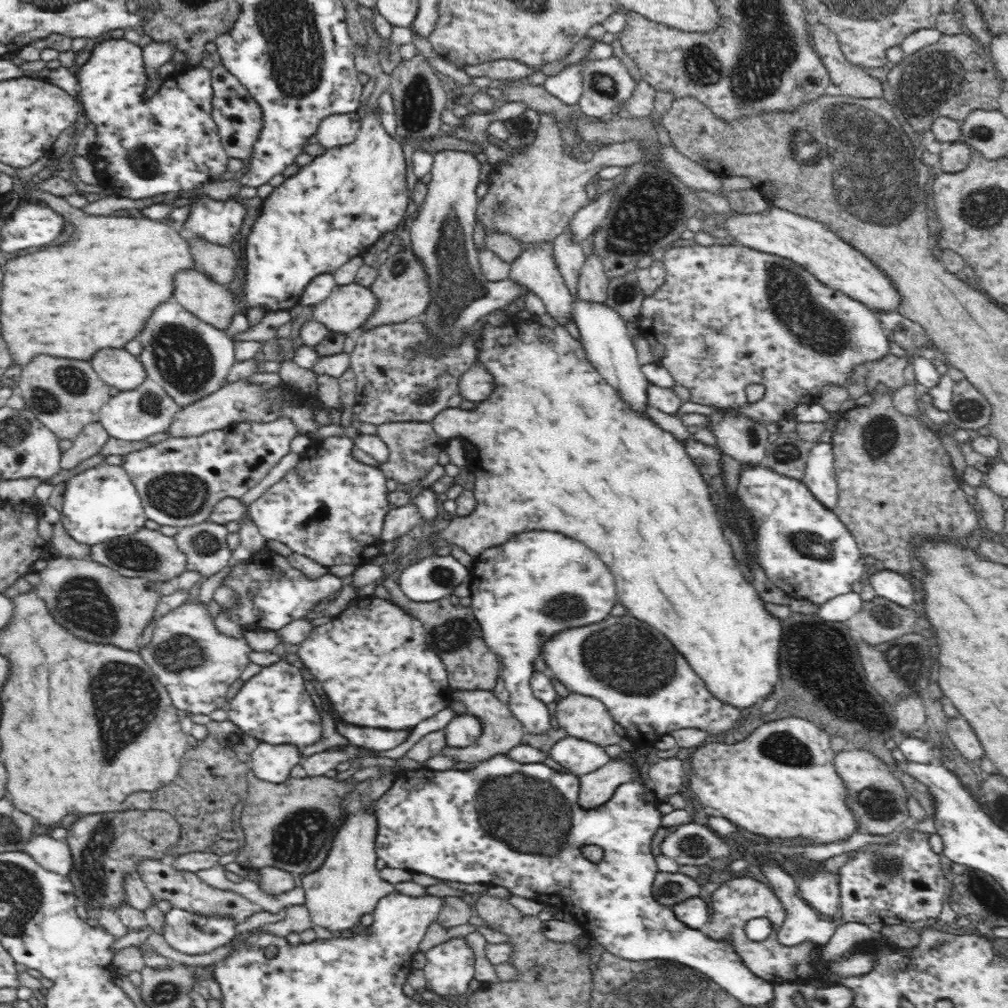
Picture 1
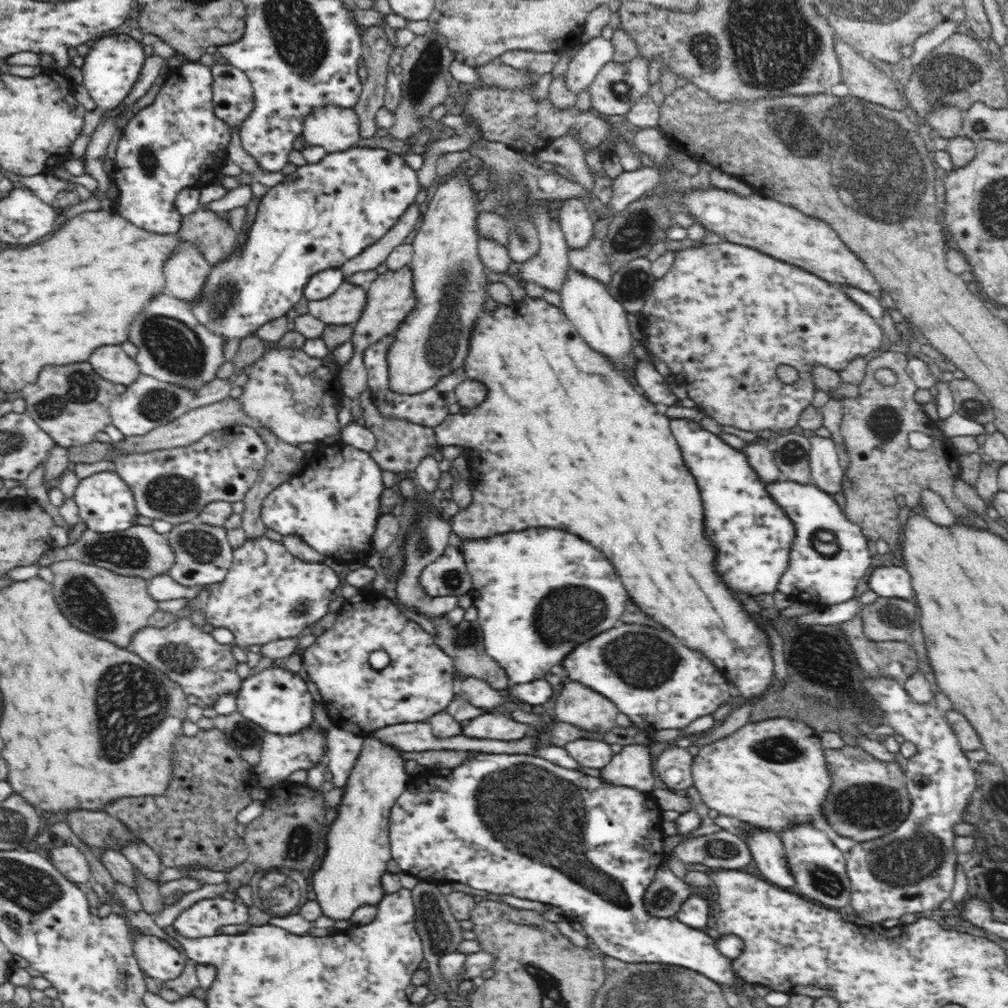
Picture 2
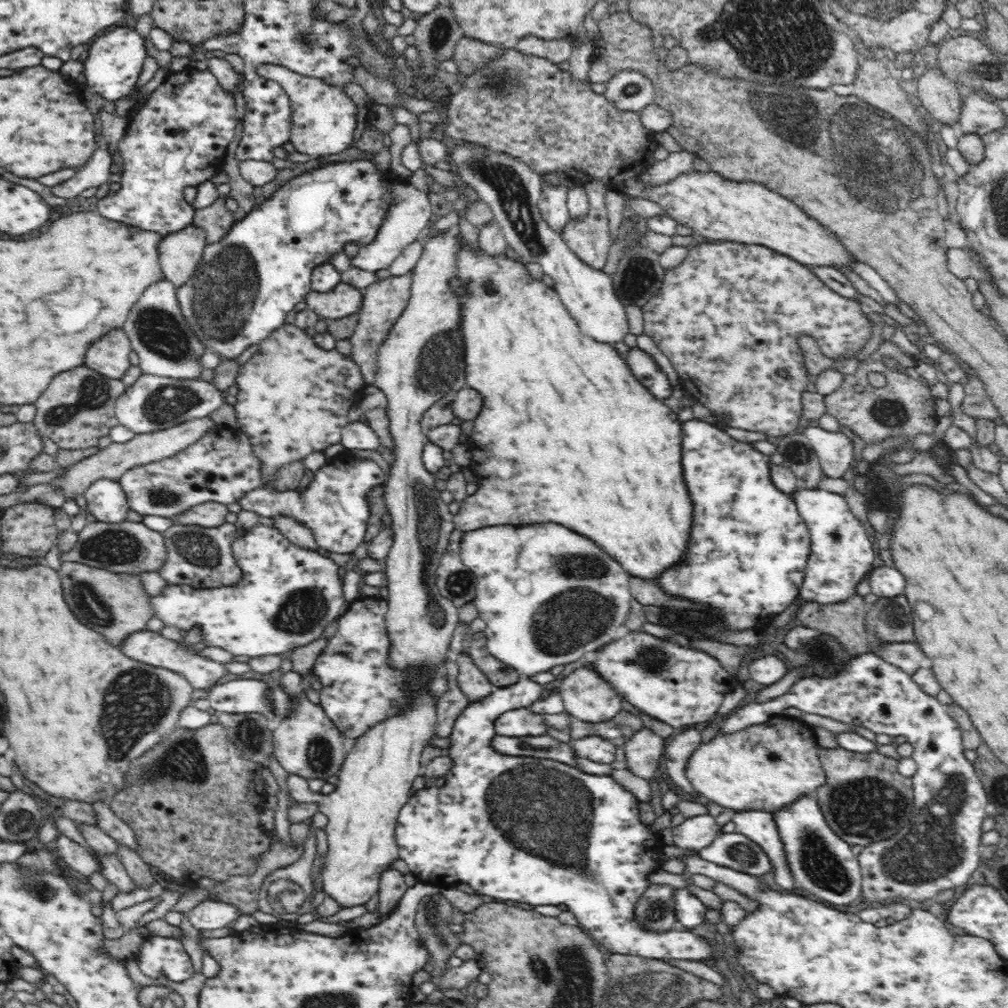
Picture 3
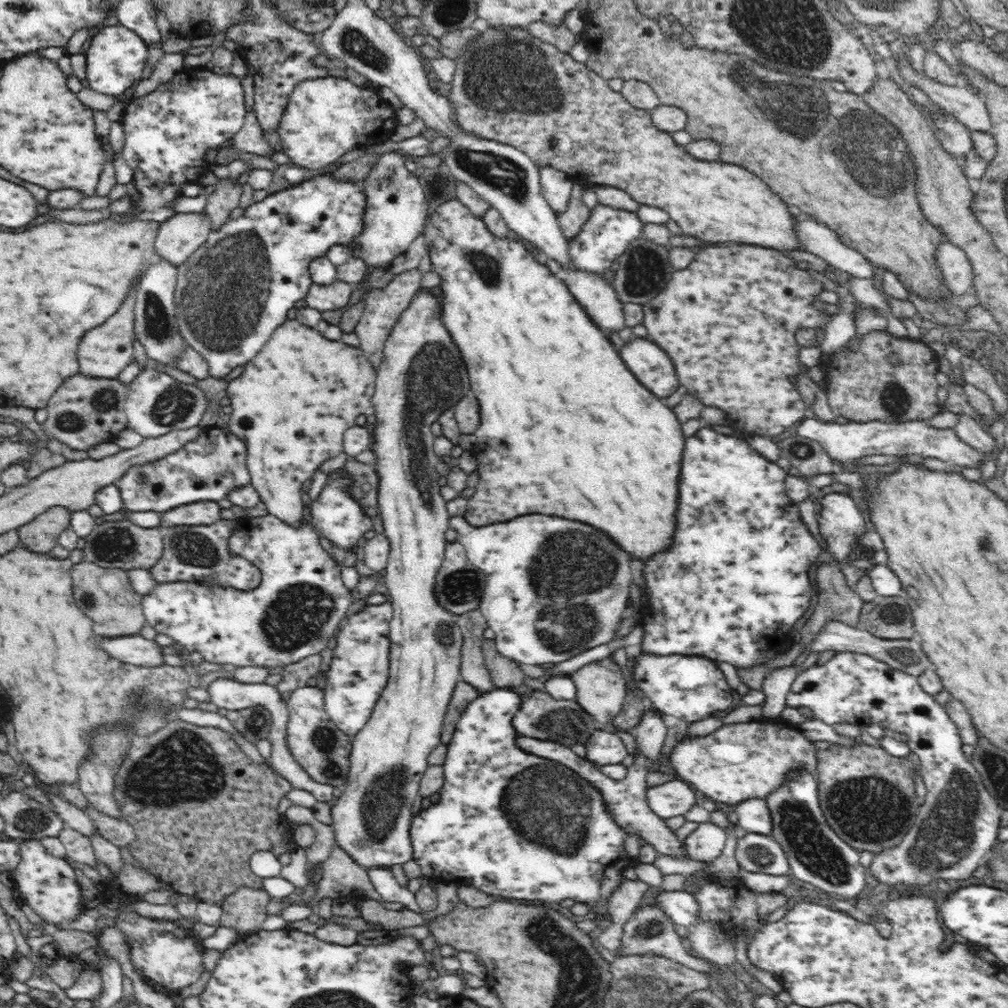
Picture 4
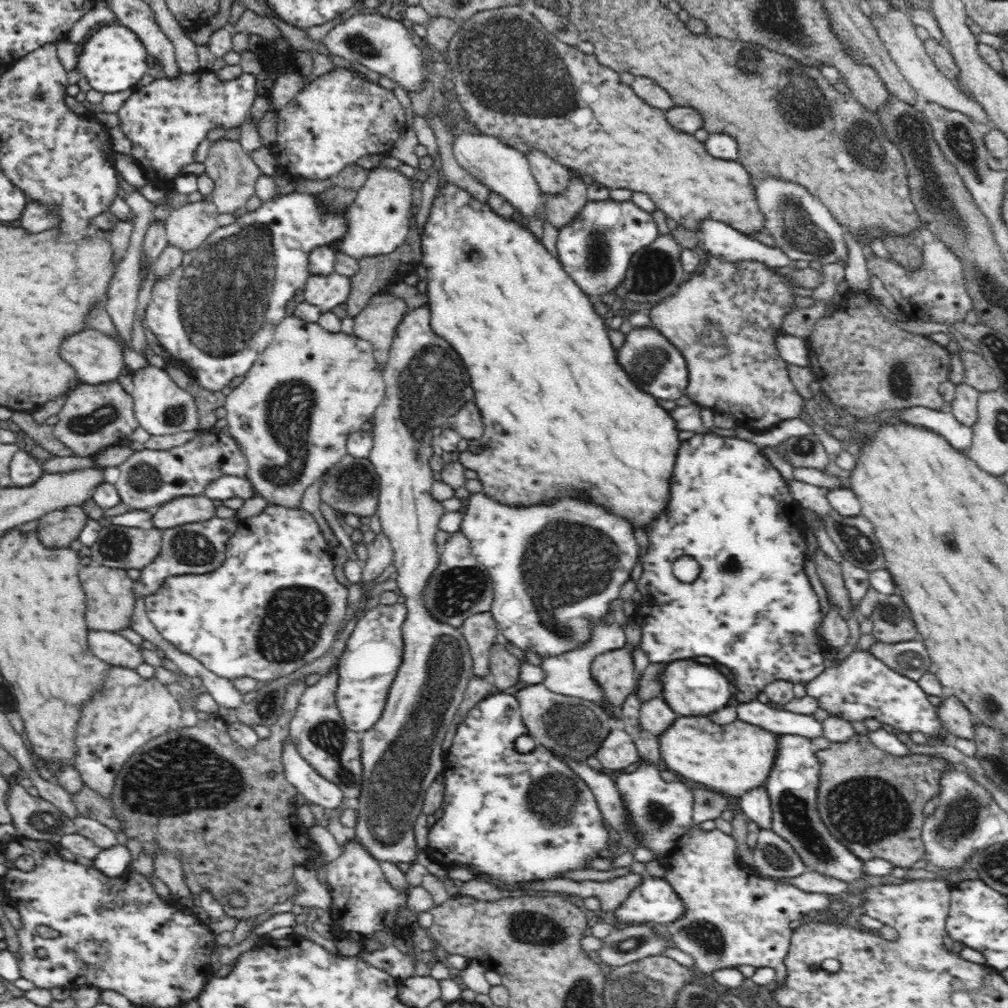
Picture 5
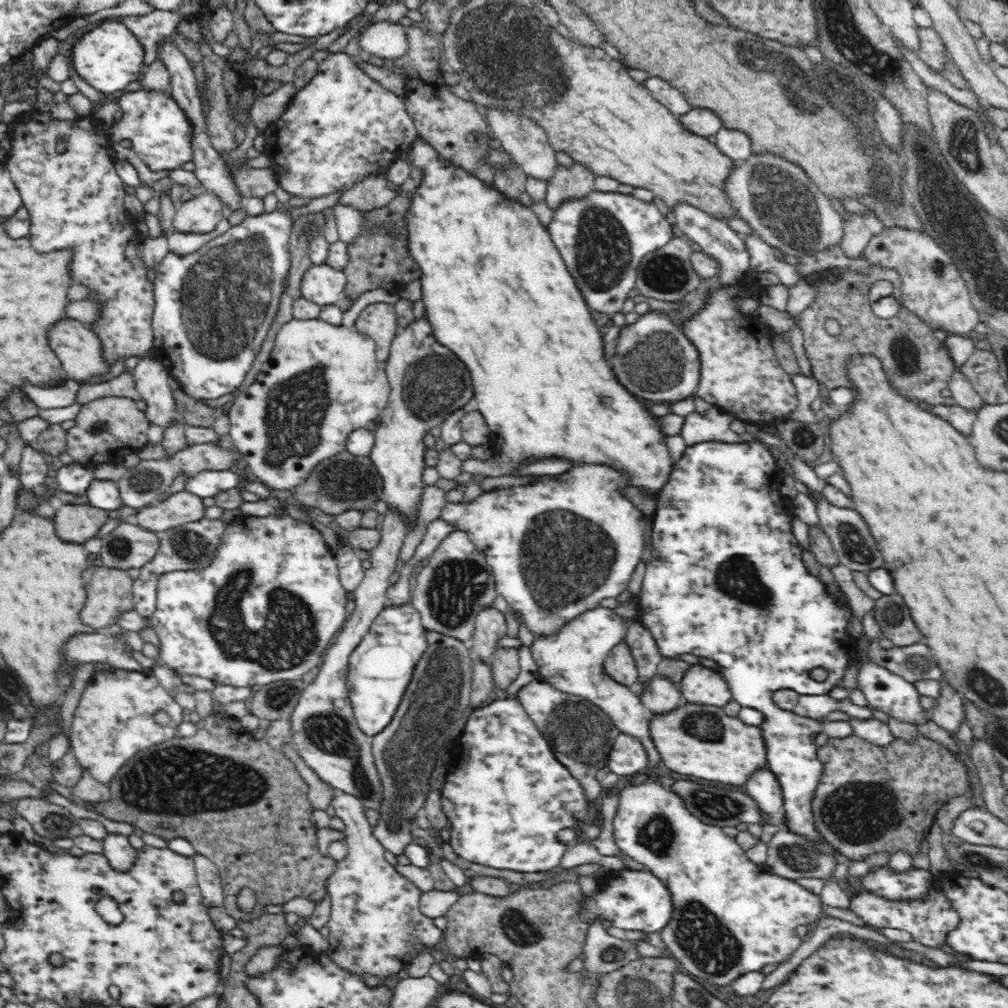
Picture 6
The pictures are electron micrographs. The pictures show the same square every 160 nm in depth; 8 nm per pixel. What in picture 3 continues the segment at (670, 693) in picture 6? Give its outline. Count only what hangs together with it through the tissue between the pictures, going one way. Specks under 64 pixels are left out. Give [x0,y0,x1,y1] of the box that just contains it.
[620,728,664,781]

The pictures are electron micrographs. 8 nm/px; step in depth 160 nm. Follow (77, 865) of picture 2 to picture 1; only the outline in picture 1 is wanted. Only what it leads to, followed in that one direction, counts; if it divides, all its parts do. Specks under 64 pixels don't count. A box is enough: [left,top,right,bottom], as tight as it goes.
[22,835,72,876]

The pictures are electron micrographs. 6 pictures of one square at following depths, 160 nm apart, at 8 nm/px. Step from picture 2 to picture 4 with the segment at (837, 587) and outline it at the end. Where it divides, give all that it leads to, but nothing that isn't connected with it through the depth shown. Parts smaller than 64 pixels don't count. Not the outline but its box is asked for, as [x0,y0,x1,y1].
[816,492,866,562]

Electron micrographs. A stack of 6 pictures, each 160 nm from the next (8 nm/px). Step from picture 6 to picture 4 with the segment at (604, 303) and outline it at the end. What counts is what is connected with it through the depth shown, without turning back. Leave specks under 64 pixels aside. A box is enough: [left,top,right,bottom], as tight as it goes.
[569,204,643,275]

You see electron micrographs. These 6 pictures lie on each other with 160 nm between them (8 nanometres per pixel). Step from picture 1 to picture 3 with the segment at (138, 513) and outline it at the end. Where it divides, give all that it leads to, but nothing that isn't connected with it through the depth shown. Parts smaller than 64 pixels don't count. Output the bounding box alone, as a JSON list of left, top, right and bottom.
[83,477,131,522]

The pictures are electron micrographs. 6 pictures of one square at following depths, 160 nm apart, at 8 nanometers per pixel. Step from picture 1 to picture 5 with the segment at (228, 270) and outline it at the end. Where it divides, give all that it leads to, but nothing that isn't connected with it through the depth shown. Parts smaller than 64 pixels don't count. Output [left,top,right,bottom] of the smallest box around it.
[205,140,263,214]

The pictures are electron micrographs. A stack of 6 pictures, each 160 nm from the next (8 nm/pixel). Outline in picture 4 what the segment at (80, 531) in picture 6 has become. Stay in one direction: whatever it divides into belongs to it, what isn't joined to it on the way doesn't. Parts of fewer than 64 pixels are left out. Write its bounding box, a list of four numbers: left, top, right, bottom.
[18,507,70,554]

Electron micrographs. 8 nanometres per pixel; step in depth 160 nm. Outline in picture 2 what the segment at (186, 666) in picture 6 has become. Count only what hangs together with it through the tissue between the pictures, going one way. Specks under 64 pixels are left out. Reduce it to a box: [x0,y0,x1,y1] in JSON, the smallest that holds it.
[187,535,340,647]

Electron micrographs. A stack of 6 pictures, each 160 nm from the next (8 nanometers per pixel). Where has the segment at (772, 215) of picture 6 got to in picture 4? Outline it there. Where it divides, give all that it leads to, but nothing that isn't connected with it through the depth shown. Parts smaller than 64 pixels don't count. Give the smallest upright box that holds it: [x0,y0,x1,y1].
[793,210,877,279]

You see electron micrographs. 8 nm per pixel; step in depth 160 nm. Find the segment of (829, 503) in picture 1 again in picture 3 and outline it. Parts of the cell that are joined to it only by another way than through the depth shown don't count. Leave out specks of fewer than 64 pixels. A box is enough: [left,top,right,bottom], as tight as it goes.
[803,425,854,478]

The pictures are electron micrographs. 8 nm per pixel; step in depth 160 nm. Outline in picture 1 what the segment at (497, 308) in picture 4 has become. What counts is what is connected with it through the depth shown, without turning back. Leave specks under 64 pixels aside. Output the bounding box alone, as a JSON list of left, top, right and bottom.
[430,313,783,708]

